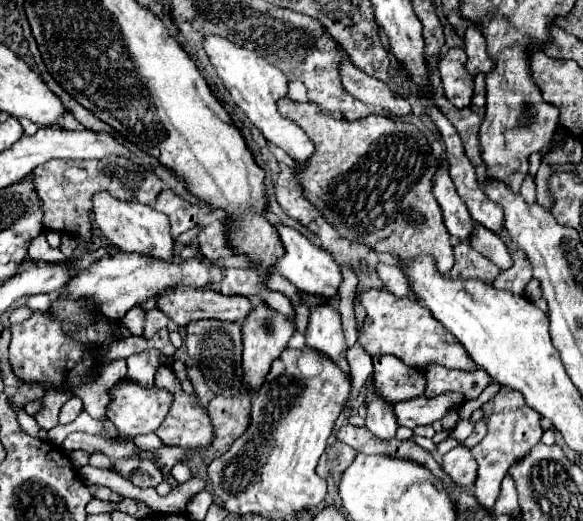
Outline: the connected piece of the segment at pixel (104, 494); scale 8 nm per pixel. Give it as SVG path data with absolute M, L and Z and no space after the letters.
M92 486L90 490L92 490L92 494L94 494L96 498L100 498L100 500L110 500L110 502L122 502L122 500L124 500L120 494L112 492L112 490L106 488L106 486Z

